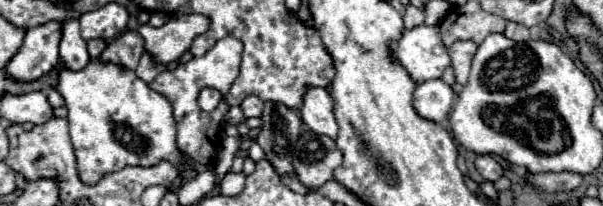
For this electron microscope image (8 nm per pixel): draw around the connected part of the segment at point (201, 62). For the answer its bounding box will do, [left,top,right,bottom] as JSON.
[150,36,242,166]

